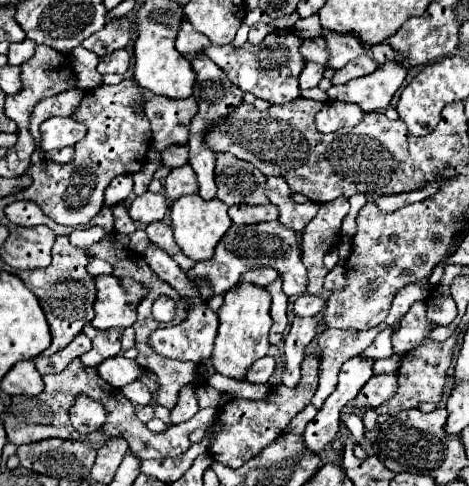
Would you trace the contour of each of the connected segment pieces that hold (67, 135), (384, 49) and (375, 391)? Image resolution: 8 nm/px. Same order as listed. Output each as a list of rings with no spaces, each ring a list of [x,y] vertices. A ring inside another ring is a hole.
[[[51,117],[39,125],[41,131],[41,151],[63,149],[75,145],[85,137],[85,125],[73,121],[71,117]]]
[[[377,43],[377,45],[371,45],[369,49],[371,49],[371,55],[373,55],[373,59],[375,59],[377,63],[385,63],[387,59],[399,59],[399,61],[405,61],[403,55],[397,53],[397,51],[393,51],[387,43]]]
[[[371,379],[365,383],[361,395],[355,399],[355,407],[379,407],[397,391],[397,379]]]

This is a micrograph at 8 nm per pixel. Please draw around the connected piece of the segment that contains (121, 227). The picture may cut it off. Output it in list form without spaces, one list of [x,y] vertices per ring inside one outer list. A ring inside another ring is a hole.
[[[115,205],[115,207],[113,207],[113,217],[115,217],[115,231],[117,231],[119,235],[129,237],[129,235],[137,229],[137,227],[135,227],[135,221],[129,217],[125,205]]]

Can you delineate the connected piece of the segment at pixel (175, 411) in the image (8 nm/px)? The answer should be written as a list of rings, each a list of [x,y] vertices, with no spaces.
[[[183,387],[181,389],[181,395],[179,395],[177,405],[169,411],[169,419],[171,419],[173,425],[191,419],[199,411],[197,397],[193,397],[193,391],[195,391],[195,387]]]

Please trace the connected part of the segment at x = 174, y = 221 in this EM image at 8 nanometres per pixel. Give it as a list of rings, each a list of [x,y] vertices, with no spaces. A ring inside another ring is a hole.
[[[191,193],[191,195],[183,195],[181,199],[173,201],[173,205],[171,205],[171,227],[173,227],[175,241],[181,247],[181,251],[187,257],[191,257],[193,261],[209,259],[209,255],[213,255],[213,247],[225,235],[225,231],[231,227],[231,223],[233,221],[227,215],[227,207],[219,199],[205,201],[197,193]]]

